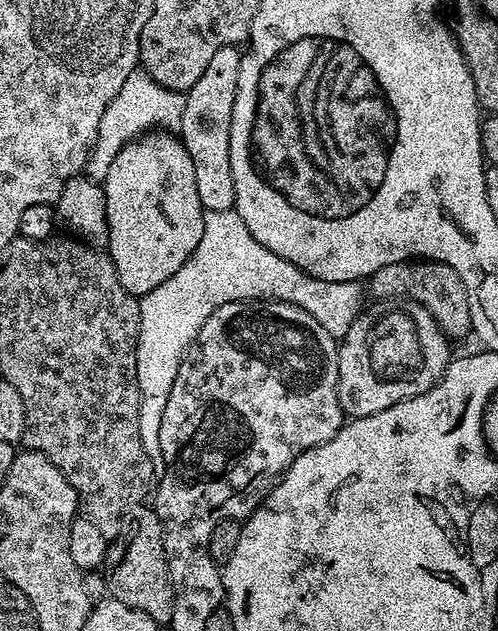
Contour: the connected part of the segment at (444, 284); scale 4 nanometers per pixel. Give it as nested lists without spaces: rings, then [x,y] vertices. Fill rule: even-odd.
[[[408,261],[385,265],[369,277],[369,291],[379,301],[394,297],[396,300],[410,299],[420,303],[437,321],[437,325],[452,340],[459,339],[471,331],[471,314],[467,304],[467,290],[463,287],[461,277],[449,265],[434,261]],[[371,283],[371,287],[370,287]]]

